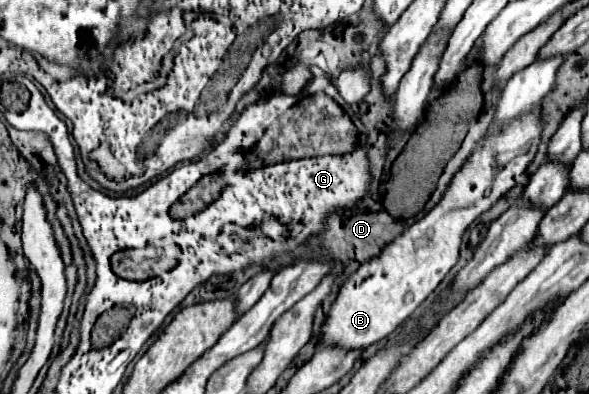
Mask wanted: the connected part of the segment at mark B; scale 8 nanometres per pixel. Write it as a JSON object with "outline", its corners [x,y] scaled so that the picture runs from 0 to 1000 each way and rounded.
{"outline":[[[908,272],[902,292],[881,297],[854,338],[817,353],[803,393],[769,449],[752,505],[715,561],[691,576],[667,617],[660,617],[643,652],[633,652],[593,698],[552,805],[545,876],[572,865],[589,886],[626,881],[660,855],[739,739],[779,657],[779,622],[789,581],[817,541],[830,536],[905,409],[919,343],[915,287],[915,272]]]}

